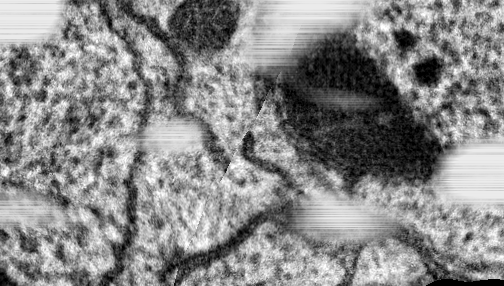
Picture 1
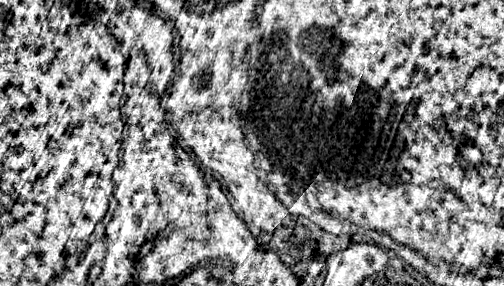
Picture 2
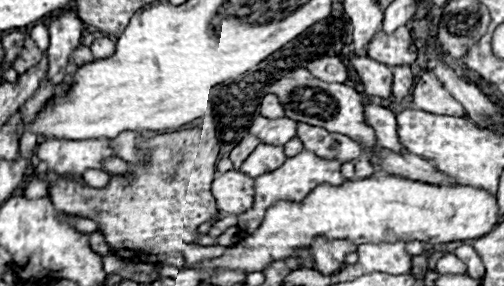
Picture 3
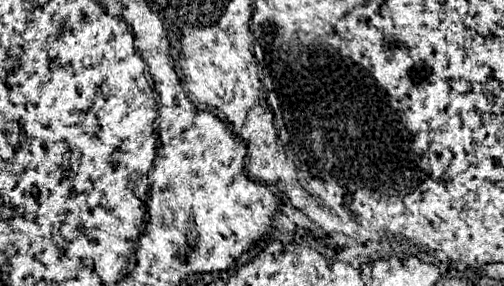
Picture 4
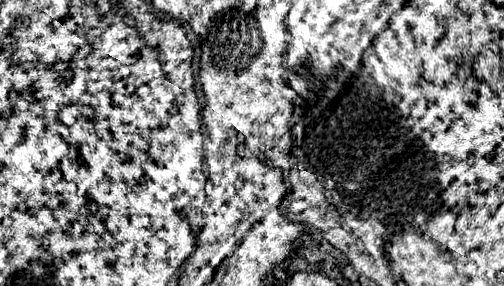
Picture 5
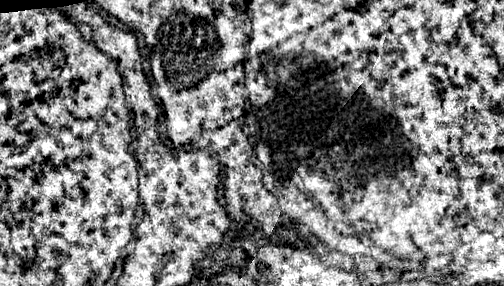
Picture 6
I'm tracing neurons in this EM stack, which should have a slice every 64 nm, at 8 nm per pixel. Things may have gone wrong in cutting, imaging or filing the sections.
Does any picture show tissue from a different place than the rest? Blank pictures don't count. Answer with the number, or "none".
3

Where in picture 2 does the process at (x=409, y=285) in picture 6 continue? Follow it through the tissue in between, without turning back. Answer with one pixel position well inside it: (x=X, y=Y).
(x=347, y=270)

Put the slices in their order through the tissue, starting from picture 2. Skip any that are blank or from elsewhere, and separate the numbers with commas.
2, 1, 4, 5, 6

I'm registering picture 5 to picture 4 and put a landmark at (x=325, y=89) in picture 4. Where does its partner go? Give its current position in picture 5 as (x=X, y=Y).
(x=362, y=131)

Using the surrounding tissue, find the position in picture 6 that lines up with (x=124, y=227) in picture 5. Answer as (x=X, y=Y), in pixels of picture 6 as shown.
(x=62, y=232)

